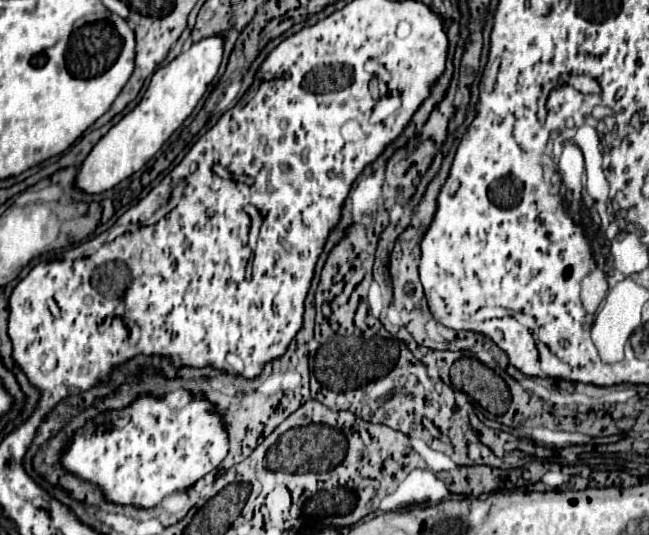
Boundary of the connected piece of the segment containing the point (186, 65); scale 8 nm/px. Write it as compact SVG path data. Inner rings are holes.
M204 38L182 52L170 64L156 70L142 100L130 110L118 124L114 124L106 136L92 148L84 160L76 186L88 194L100 194L114 188L118 182L138 172L170 138L170 134L192 114L198 100L204 96L208 84L218 72L222 62L222 38Z

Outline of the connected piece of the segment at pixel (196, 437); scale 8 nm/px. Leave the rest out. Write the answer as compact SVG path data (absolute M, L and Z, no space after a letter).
M142 396L124 410L100 414L92 424L84 426L78 434L74 434L74 438L62 452L60 462L68 472L76 474L78 478L98 484L108 502L152 508L158 506L166 496L190 488L196 480L206 476L210 470L218 468L218 464L224 460L226 454L228 454L228 432L222 426L220 414L208 400L202 398L190 400L186 408L174 414L168 408L166 400Z

